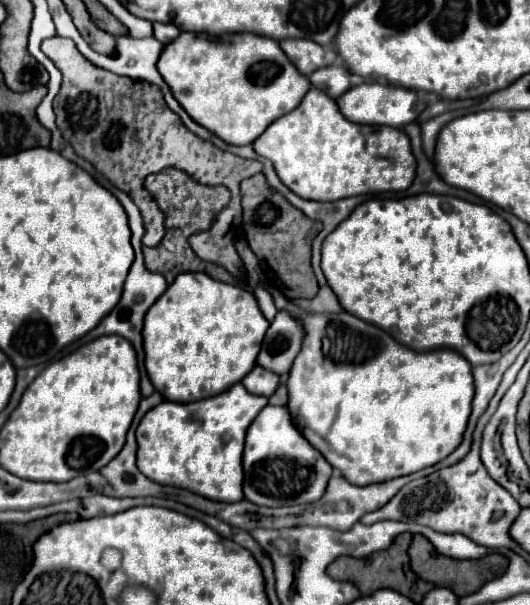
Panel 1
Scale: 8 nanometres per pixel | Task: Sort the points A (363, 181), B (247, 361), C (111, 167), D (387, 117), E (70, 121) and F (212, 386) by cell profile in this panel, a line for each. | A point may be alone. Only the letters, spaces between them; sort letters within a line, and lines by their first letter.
A
B F
C E
D

